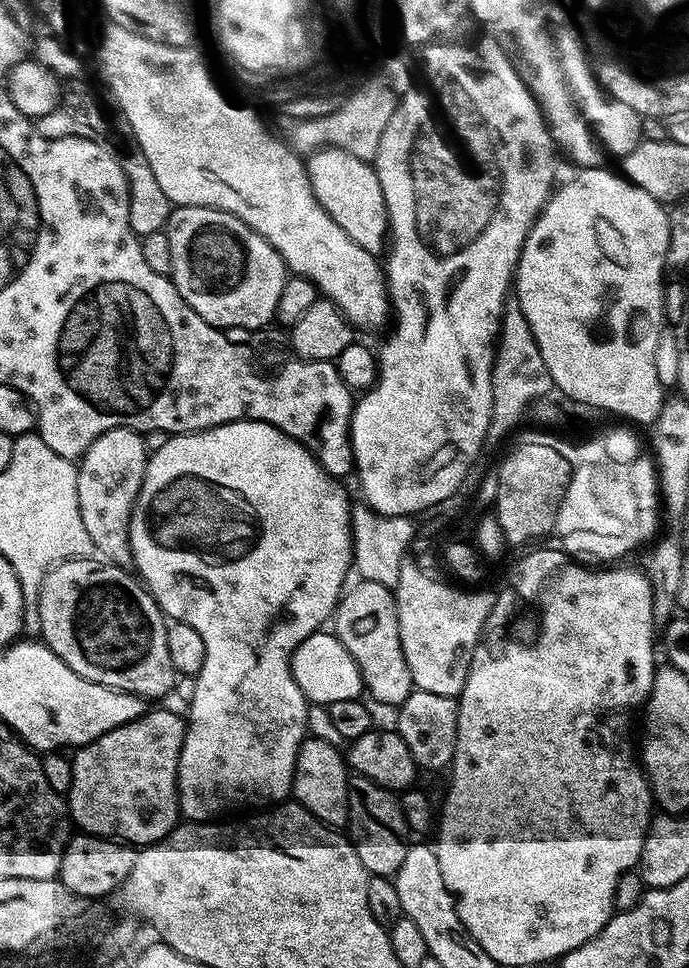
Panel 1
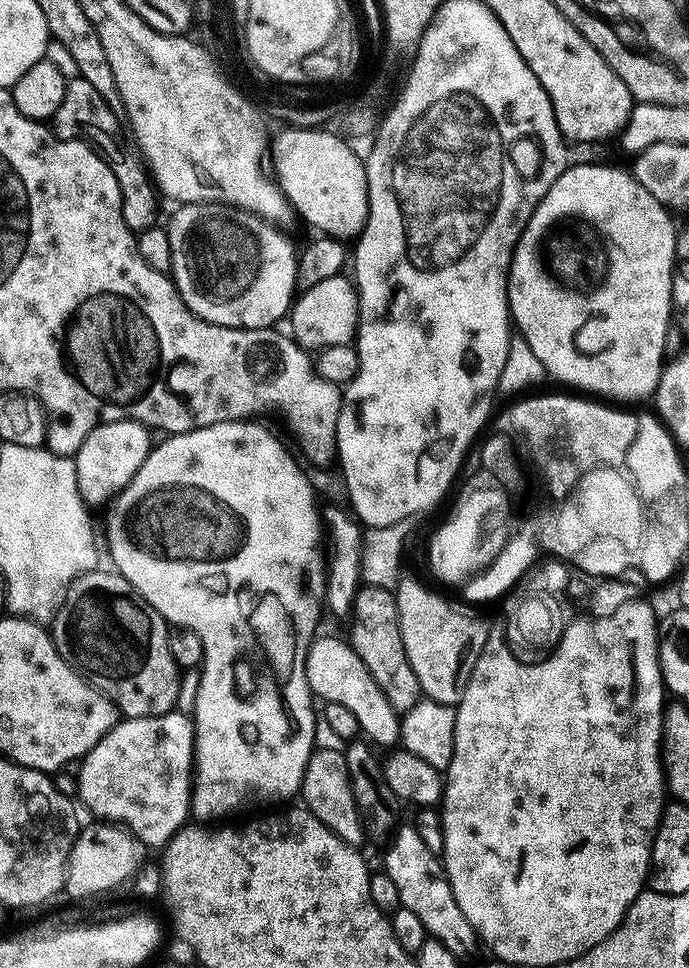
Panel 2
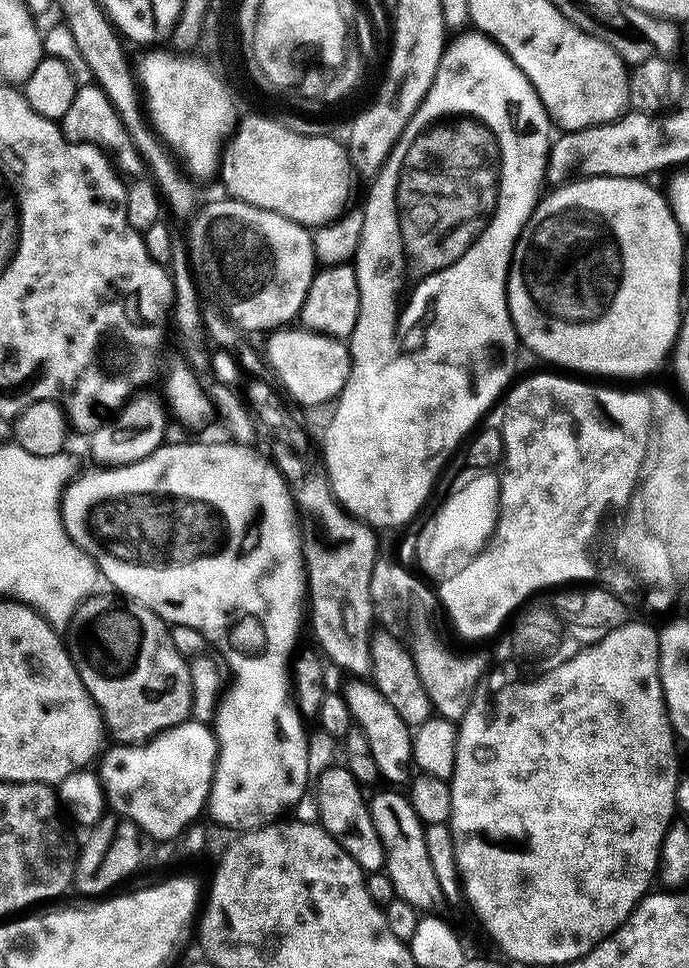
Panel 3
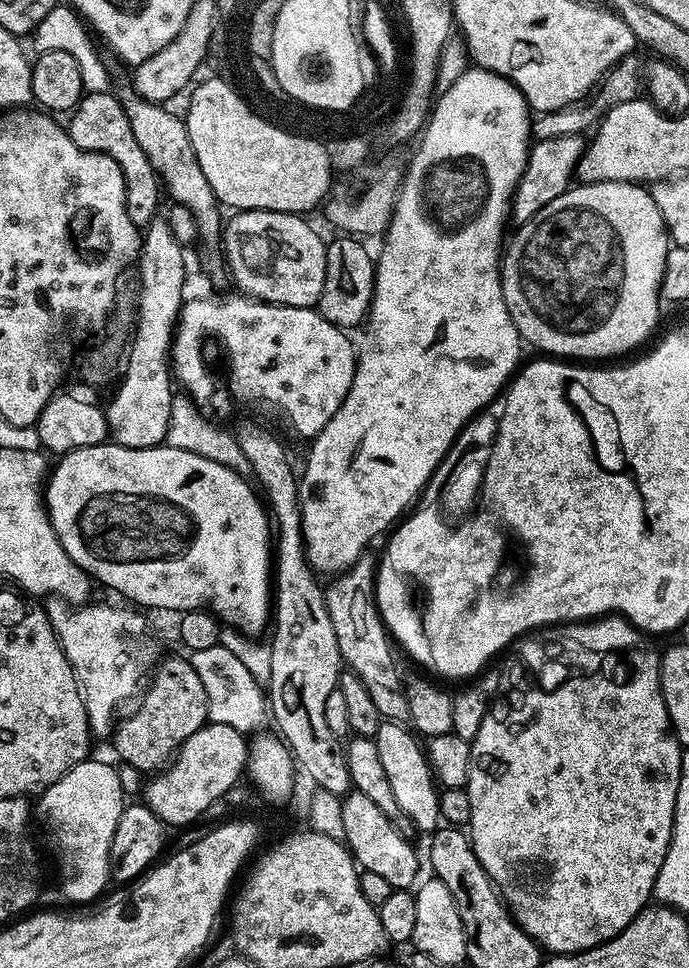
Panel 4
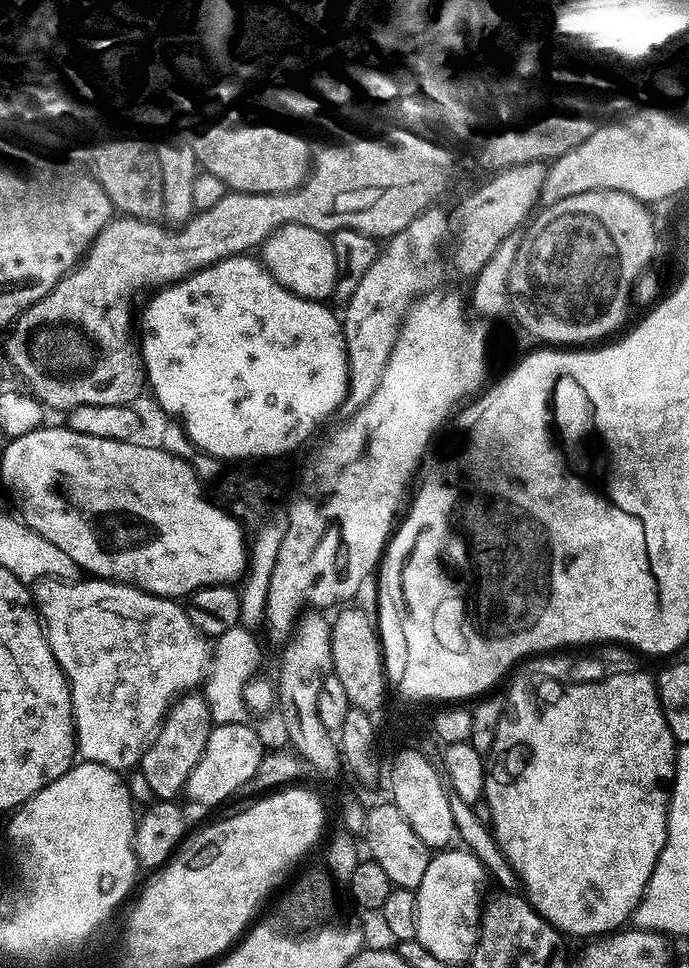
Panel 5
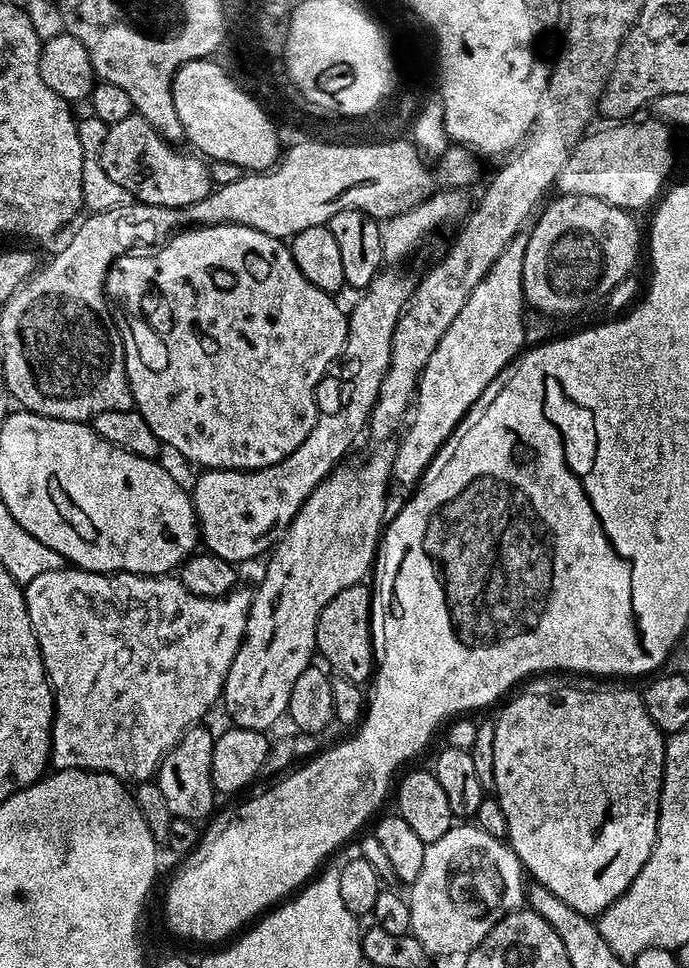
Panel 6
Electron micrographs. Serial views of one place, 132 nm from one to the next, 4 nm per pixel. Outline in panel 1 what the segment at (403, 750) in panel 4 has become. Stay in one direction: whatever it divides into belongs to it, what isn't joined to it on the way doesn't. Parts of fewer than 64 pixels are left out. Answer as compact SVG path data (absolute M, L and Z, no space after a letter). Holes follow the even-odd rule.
M321 630L307 636L294 650L290 663L294 682L298 682L298 690L302 690L309 705L359 700L365 691L364 679L354 658L350 658L350 650L331 631Z

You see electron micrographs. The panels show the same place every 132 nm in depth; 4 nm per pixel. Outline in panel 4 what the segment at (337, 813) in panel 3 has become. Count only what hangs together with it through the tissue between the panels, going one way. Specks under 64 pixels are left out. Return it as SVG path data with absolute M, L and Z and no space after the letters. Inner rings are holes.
M355 790L349 791L341 799L340 806L344 831L343 843L357 865L363 871L386 878L386 882L390 882L393 890L411 889L417 883L416 871L420 868L420 860L416 857L415 850L408 845L405 833L399 832L382 814L382 810L378 810L378 806L374 806L374 802L366 798L366 794Z

